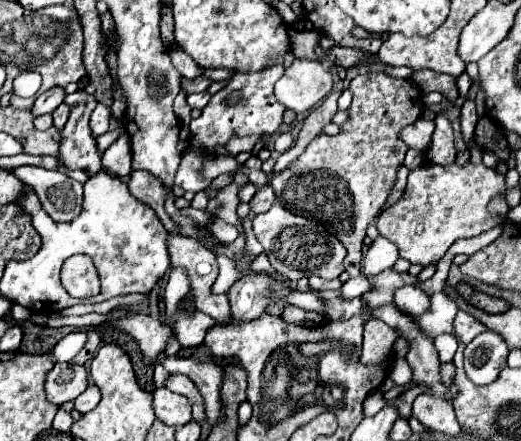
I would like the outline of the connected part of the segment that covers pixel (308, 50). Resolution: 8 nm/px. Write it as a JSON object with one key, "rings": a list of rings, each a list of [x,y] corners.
{"rings":[[[288,27],[288,37],[290,37],[290,51],[294,57],[306,57],[306,59],[318,59],[314,53],[314,47],[320,39],[316,31],[296,31]]]}

